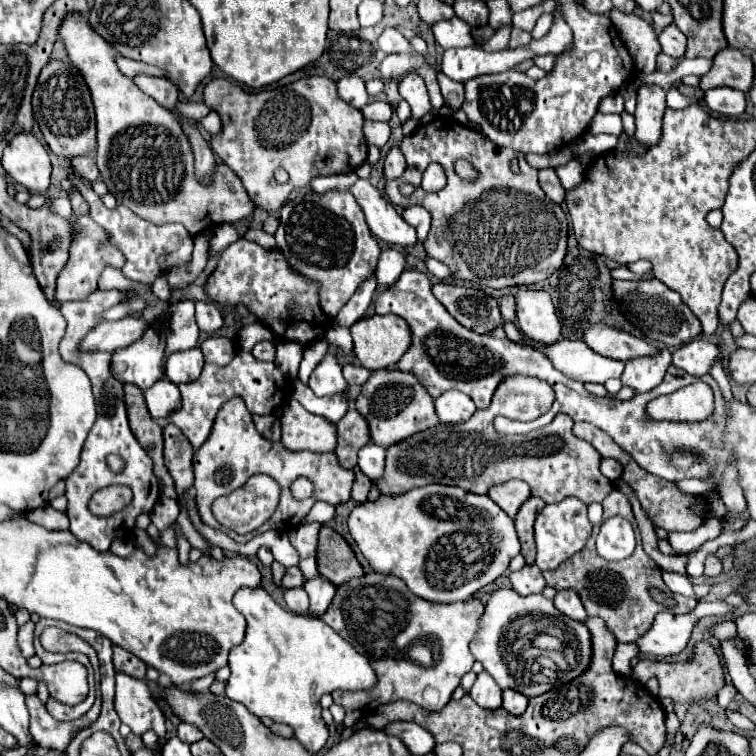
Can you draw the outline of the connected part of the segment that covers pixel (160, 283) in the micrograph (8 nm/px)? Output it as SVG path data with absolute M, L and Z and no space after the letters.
M165 275L158 277L153 284L153 294L163 300L168 301L171 295L171 288L167 282Z

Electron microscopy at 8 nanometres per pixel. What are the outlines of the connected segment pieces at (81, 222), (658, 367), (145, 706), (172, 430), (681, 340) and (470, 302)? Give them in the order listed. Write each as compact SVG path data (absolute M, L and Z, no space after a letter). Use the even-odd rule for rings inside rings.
M88 216L78 218L78 228L80 228L80 232L70 246L70 262L64 268L64 272L58 276L58 286L56 286L56 300L58 302L86 298L90 290L96 290L98 278L100 278L106 264L110 264L114 268L122 268L126 262L124 254L108 242L108 236L104 234L104 230L100 230L100 226L96 226ZM98 244L102 244L102 248L98 248Z
M662 350L660 358L638 358L636 362L626 362L622 384L630 386L636 394L650 392L662 382L670 364L672 354L668 350Z
M116 672L114 708L120 720L128 724L134 734L144 734L146 730L154 730L158 736L166 734L164 714L144 680Z
M172 424L164 426L164 462L170 476L174 478L178 500L192 488L194 482L192 454L194 448L188 442L188 438L184 438L182 430Z
M614 280L612 292L616 298L616 304L620 306L622 316L634 324L648 340L666 344L666 346L682 346L694 340L702 334L700 320L692 314L692 310L682 302L680 294L670 290L666 284L652 280L640 280L640 282L628 282L628 280Z
M440 282L432 286L432 294L468 330L488 334L502 324L498 302L478 288Z

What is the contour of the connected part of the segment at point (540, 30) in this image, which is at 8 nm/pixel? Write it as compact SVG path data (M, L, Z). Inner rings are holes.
M550 14L540 16L538 22L536 22L536 26L534 26L534 30L532 30L532 36L534 38L542 38L550 30L550 26L552 26L552 16Z

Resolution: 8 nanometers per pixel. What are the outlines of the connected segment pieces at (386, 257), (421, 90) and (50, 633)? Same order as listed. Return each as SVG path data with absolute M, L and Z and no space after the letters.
M396 248L382 250L382 254L378 258L378 266L376 266L376 280L378 280L380 288L396 282L398 274L404 270L404 266L406 266L404 252L400 252Z
M414 72L406 74L406 76L400 80L398 92L400 92L400 96L402 96L402 98L410 104L410 108L412 108L412 120L408 120L406 124L402 124L404 136L408 136L408 134L414 132L414 128L418 126L418 122L420 122L422 116L424 116L424 114L432 114L434 108L432 108L432 104L430 104L430 100L428 100L428 90L426 90L424 80L422 80L418 74L414 74Z
M46 628L44 634L40 636L42 640L42 646L50 652L82 652L90 658L94 670L98 670L98 658L96 658L96 652L78 636L74 634L68 634L60 628Z

